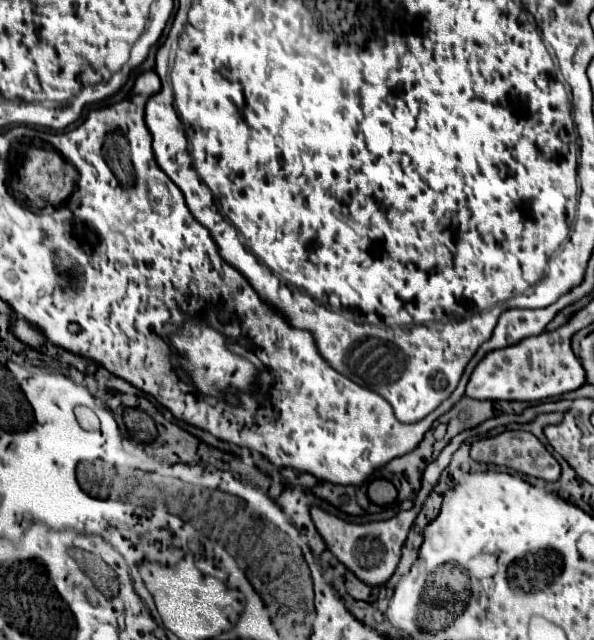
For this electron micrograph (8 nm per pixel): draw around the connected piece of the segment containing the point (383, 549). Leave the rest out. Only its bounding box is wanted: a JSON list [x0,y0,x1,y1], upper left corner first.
[311,506,409,586]

